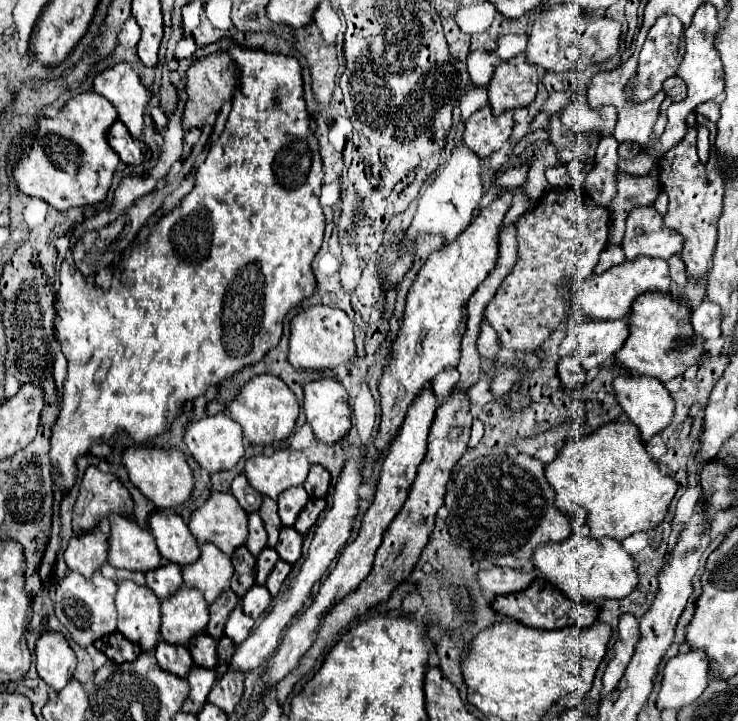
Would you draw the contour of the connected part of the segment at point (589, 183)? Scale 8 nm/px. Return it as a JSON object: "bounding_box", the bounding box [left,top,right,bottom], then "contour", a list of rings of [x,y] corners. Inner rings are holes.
{"bounding_box":[585,134,619,206],"contour":[[[613,134],[599,140],[595,166],[585,178],[585,194],[597,204],[609,206],[617,194],[617,160],[619,142]]]}

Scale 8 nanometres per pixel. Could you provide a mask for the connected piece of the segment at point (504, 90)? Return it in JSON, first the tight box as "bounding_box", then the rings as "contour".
{"bounding_box":[487,54,537,116],"contour":[[[525,54],[501,62],[487,84],[493,114],[501,116],[509,108],[529,106],[537,96],[537,66],[529,64]]]}

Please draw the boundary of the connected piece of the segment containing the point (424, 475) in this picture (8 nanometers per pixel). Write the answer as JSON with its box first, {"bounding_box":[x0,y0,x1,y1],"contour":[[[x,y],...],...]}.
{"bounding_box":[275,392,471,704],"contour":[[[451,392],[451,396],[447,398],[447,402],[443,402],[437,408],[435,420],[431,424],[431,432],[429,432],[429,444],[427,444],[427,454],[419,466],[417,478],[411,486],[411,492],[401,508],[401,512],[395,516],[395,520],[391,522],[391,526],[385,532],[383,538],[383,546],[377,550],[375,554],[375,562],[373,562],[373,570],[371,574],[359,584],[359,588],[351,594],[347,594],[323,620],[323,626],[319,630],[317,640],[313,642],[313,646],[309,648],[309,652],[301,658],[299,666],[295,670],[291,670],[281,682],[277,682],[275,692],[277,692],[277,702],[283,704],[285,698],[289,696],[291,688],[295,686],[295,682],[299,678],[303,678],[319,660],[319,656],[325,654],[325,646],[331,646],[333,640],[339,636],[339,632],[349,626],[349,622],[353,622],[355,618],[363,616],[369,608],[373,608],[375,604],[383,602],[389,598],[389,594],[393,592],[393,588],[413,570],[421,550],[425,548],[429,534],[433,530],[433,522],[435,522],[435,512],[443,506],[443,496],[445,496],[445,486],[447,480],[451,476],[453,466],[457,464],[457,460],[467,452],[467,442],[469,442],[469,430],[471,430],[471,404],[467,398],[467,392]]]}

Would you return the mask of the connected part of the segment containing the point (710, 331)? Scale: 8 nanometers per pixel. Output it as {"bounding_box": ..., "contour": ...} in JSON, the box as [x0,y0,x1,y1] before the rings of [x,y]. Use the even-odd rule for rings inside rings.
{"bounding_box":[691,298,721,340],"contour":[[[707,298],[697,306],[697,310],[691,314],[691,324],[695,328],[695,334],[699,334],[705,340],[719,338],[721,336],[721,308]]]}

